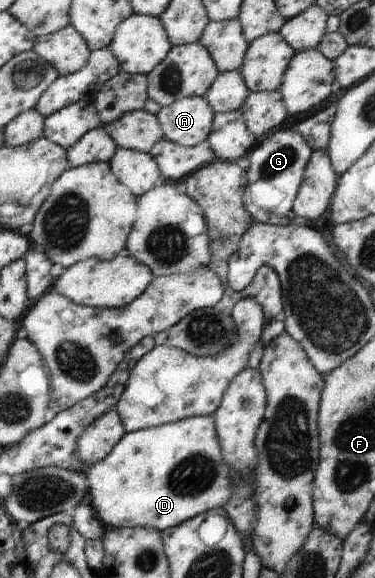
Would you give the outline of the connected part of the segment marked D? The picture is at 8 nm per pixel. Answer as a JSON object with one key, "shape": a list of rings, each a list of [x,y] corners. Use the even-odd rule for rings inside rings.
{"shape":[[[197,416],[126,434],[105,459],[85,470],[95,515],[105,527],[141,526],[162,532],[196,515],[221,509],[231,497],[230,468],[224,462],[213,416]]]}

